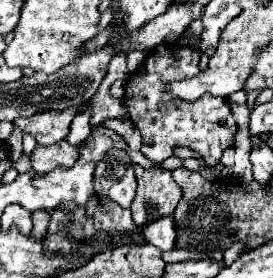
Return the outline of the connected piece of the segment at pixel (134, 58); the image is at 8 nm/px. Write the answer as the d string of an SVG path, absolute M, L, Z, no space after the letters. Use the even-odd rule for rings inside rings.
M138 50L131 51L127 54L127 68L131 74L135 73L137 68L141 66L141 62L145 60L146 53Z

